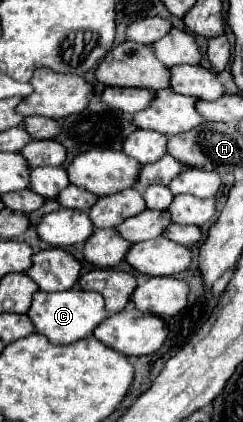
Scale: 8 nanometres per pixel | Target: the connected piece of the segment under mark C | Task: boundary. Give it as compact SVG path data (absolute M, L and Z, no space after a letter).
M65 290L57 294L49 292L35 292L33 304L27 310L29 320L33 320L35 332L45 336L53 344L71 344L75 340L81 340L89 336L95 326L107 318L103 296L97 292L83 292L83 290Z

